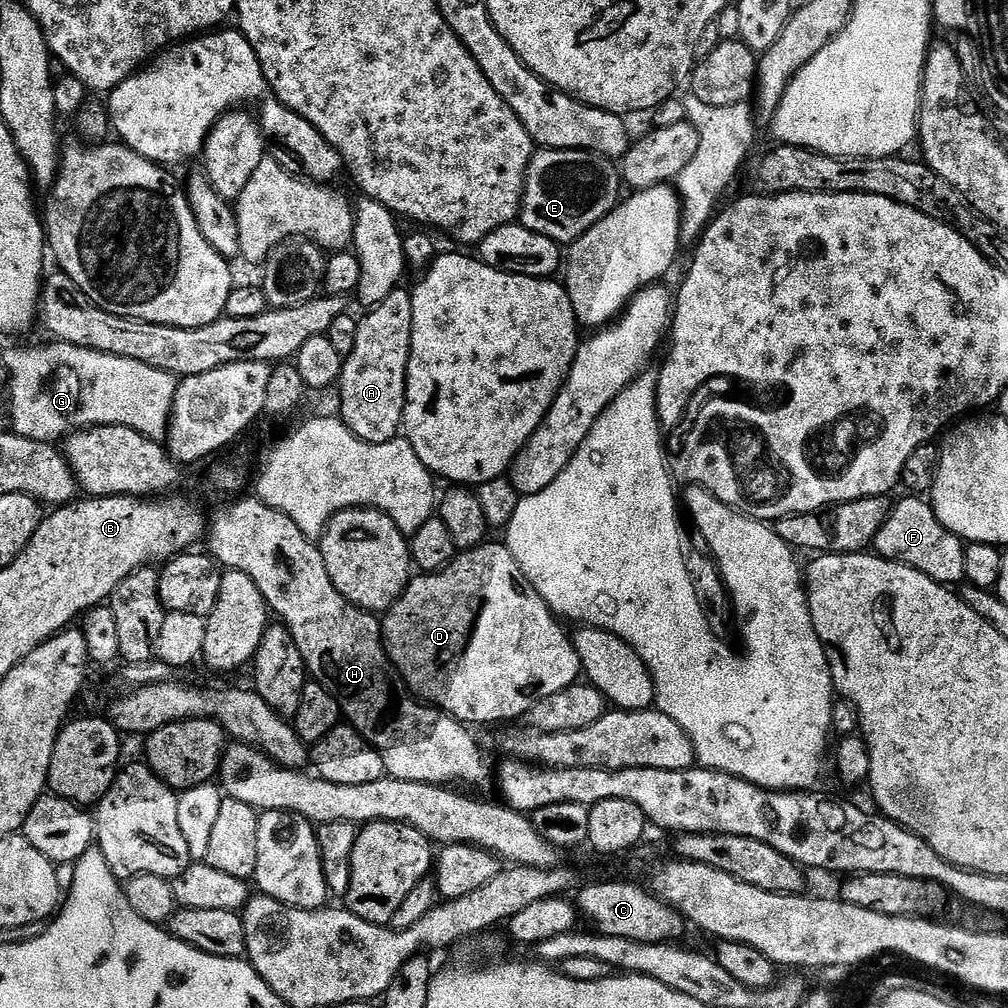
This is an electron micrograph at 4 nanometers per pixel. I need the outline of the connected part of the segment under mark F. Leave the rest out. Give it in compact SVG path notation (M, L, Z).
M908 494L905 497L905 500L900 500L897 504L895 501L891 505L882 530L878 530L874 541L875 555L883 556L886 560L897 560L899 564L910 566L914 570L934 578L934 582L945 586L956 586L956 583L961 583L966 574L965 541L961 540L959 536L955 536L950 530L946 530L946 526L942 526L942 522L927 499L916 494Z

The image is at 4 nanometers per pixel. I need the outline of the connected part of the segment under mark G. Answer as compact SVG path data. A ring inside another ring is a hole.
M48 342L41 348L12 348L4 356L4 364L8 367L8 376L12 381L8 384L8 400L12 403L11 431L18 436L25 436L31 440L46 440L49 442L60 442L86 428L98 428L102 424L117 424L118 426L130 426L130 430L138 430L146 438L163 441L168 434L168 425L172 419L172 403L176 397L178 385L177 377L171 376L169 372L163 372L157 368L146 366L146 362L134 362L134 358L122 358L114 354L102 354L89 348L79 348L73 344L63 342Z

